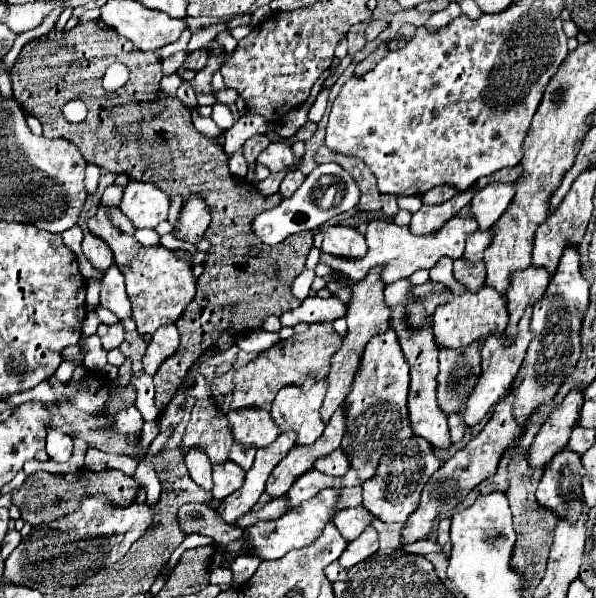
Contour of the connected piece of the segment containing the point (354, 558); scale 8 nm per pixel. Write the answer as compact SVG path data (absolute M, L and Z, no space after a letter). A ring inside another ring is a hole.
M369 525L369 527L365 527L365 531L363 531L355 541L351 541L351 543L345 547L345 551L343 551L343 555L337 559L337 563L339 563L343 569L349 569L349 567L357 565L359 561L371 557L377 549L379 549L377 531Z

